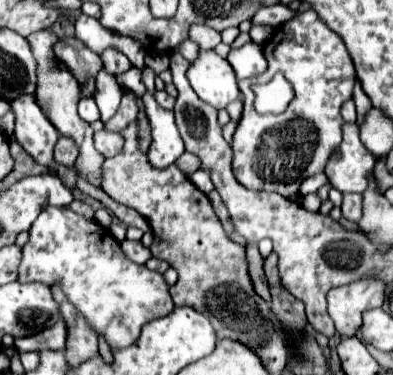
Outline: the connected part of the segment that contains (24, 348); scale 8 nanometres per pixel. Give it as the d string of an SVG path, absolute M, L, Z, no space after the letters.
M58 320L50 330L42 330L42 334L36 336L26 336L26 338L16 338L16 348L20 352L30 352L30 350L64 350L66 342L66 324L64 320Z

